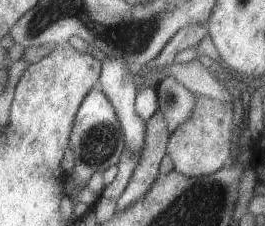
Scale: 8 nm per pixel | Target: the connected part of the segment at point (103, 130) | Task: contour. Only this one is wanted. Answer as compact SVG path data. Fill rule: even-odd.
M99 86L89 91L80 110L77 111L71 139L75 167L67 180L67 194L69 195L73 192L73 188L86 184L95 172L105 172L111 166L115 166L126 148L125 136L123 136L121 122L119 122L115 108ZM71 180L74 180L73 184L71 184Z

